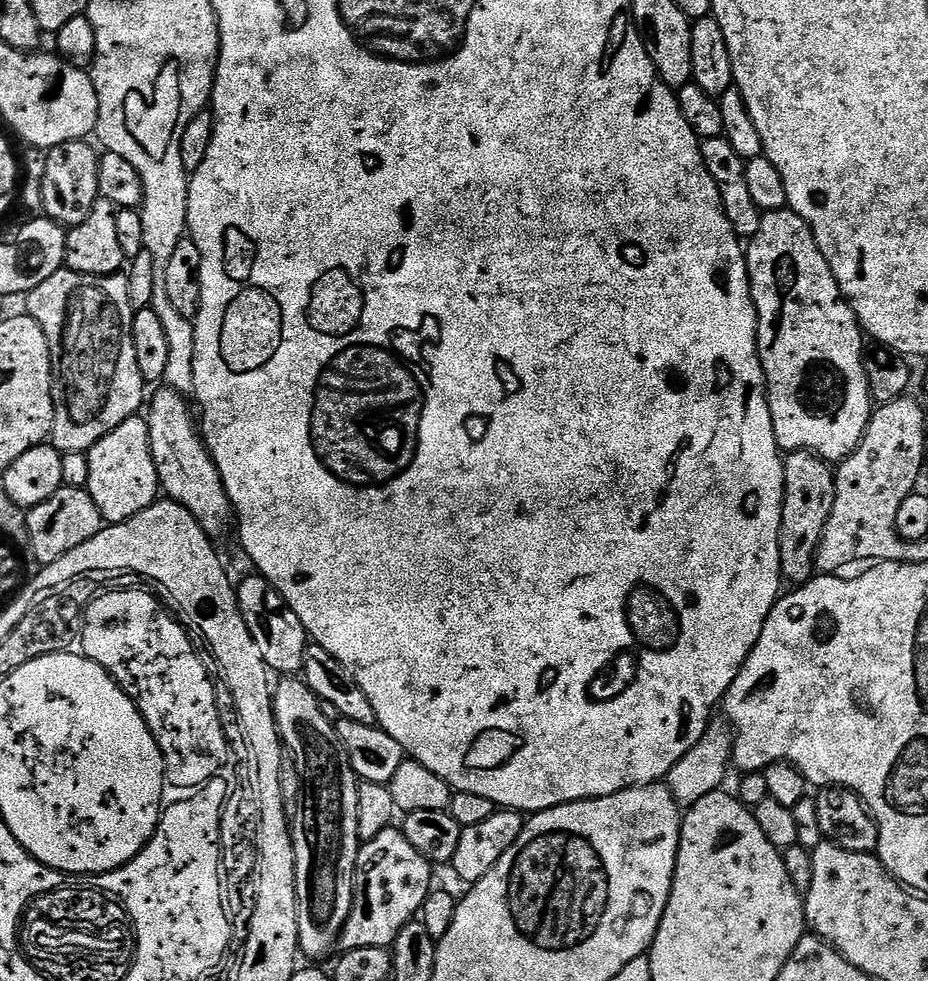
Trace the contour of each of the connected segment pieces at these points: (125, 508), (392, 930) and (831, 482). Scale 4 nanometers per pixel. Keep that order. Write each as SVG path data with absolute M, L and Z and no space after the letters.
M131 416L122 422L122 426L110 430L110 434L89 448L87 453L90 462L87 490L94 498L105 525L126 522L156 503L162 489L150 450L147 419Z
M399 827L387 828L378 838L363 841L352 881L352 909L340 932L339 951L391 949L400 931L417 919L422 902L433 891L432 871L433 865L410 846Z
M789 452L784 456L784 505L780 527L780 570L785 581L799 586L811 580L816 567L816 551L826 522L834 510L836 478L829 461L813 452Z

